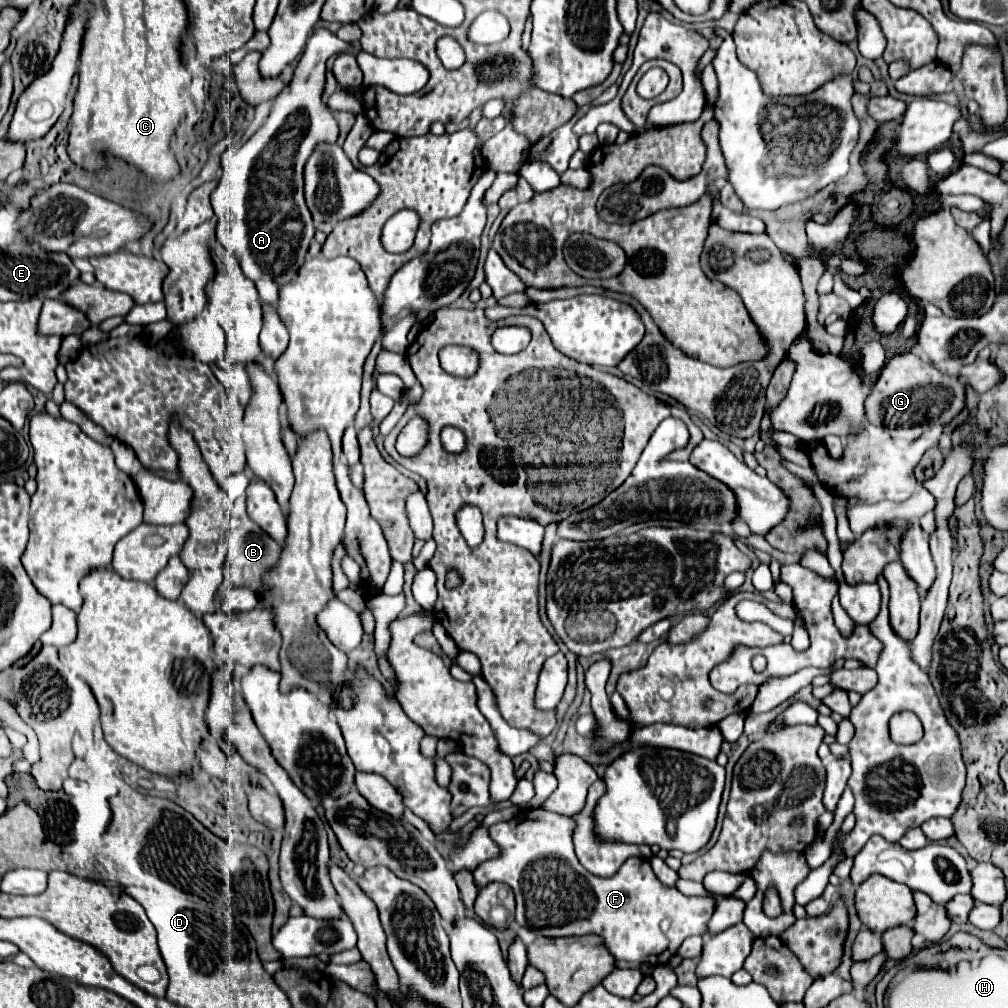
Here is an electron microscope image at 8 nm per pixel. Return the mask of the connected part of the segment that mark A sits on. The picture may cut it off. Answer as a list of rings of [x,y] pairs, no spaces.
[[[315,28],[311,38],[307,40],[307,48],[293,72],[291,82],[273,98],[269,118],[237,150],[237,156],[229,162],[229,166],[225,164],[225,174],[217,190],[211,194],[211,204],[219,218],[217,238],[227,250],[235,252],[241,270],[251,280],[273,280],[279,286],[283,286],[297,276],[301,264],[305,262],[305,254],[315,236],[315,226],[303,198],[303,170],[311,152],[315,152],[319,142],[335,144],[339,138],[339,126],[331,116],[327,104],[323,102],[323,90],[325,90],[325,62],[329,56],[341,50],[343,50],[343,40],[339,40],[335,34],[331,34],[325,28]]]

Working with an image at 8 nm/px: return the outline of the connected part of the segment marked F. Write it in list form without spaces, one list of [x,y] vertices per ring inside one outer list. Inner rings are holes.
[[[593,784],[585,808],[573,818],[557,816],[543,808],[527,808],[519,810],[509,822],[489,826],[489,836],[499,846],[499,856],[481,862],[473,870],[475,882],[479,888],[489,882],[511,884],[517,898],[517,924],[539,936],[557,938],[599,934],[617,960],[649,966],[667,964],[687,936],[707,934],[707,924],[715,910],[715,898],[685,896],[677,888],[663,886],[647,860],[653,856],[649,846],[631,846],[613,840],[607,844],[601,842],[593,830],[593,812],[603,792],[606,792],[605,784]],[[575,820],[577,836],[573,836]],[[579,862],[589,872],[585,872]]]

